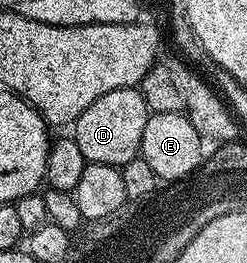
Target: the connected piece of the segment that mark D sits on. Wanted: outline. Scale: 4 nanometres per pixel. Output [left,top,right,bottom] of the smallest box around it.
[71,87,150,168]

